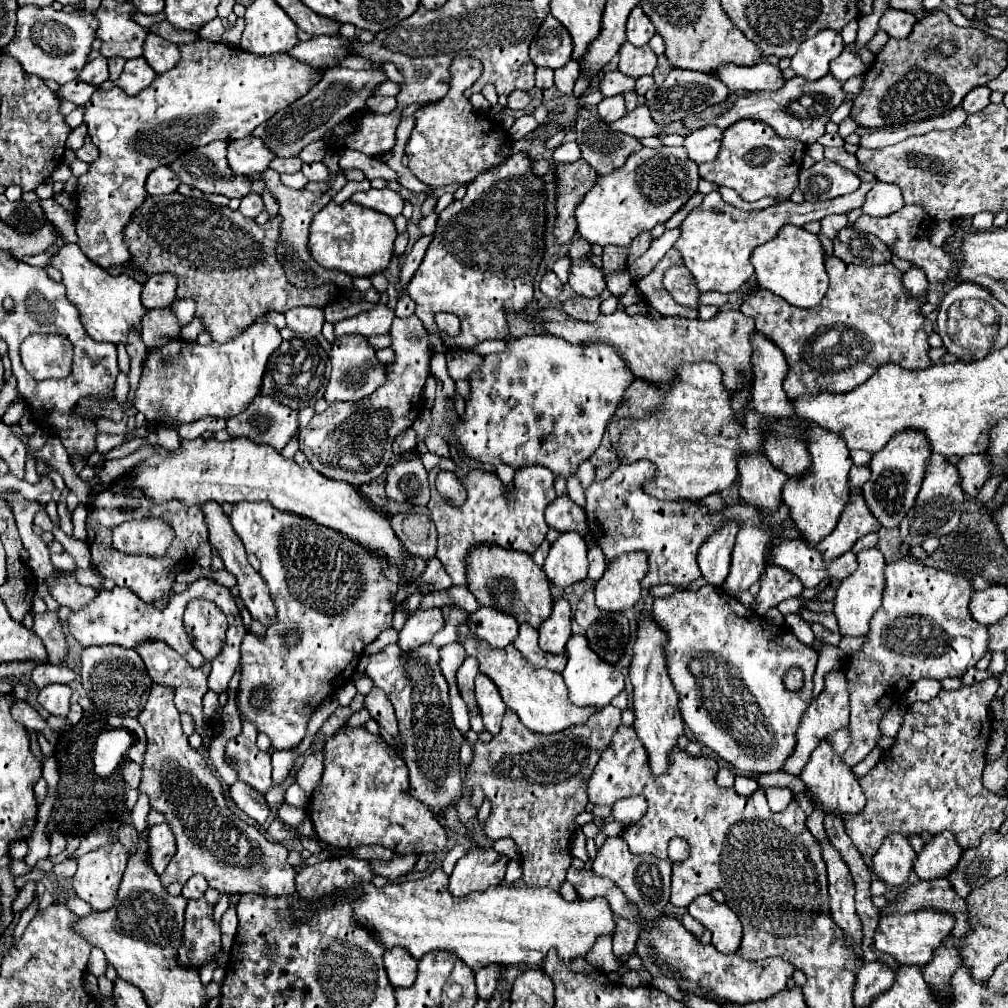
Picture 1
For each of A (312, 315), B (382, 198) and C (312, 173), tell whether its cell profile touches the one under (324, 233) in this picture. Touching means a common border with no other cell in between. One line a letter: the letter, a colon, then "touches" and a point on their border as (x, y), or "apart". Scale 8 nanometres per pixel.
A: apart
B: touches (371, 208)
C: apart

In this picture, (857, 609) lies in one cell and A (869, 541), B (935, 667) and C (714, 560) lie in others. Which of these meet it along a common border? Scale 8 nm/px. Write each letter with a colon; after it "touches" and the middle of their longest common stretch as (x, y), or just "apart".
A: touches (865, 548)
B: touches (881, 600)
C: apart

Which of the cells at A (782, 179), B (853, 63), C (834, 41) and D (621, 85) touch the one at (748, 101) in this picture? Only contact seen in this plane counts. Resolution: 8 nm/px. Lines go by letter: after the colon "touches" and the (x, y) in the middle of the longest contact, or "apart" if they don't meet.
A: touches (771, 127)
B: touches (835, 78)
C: touches (812, 79)
D: apart

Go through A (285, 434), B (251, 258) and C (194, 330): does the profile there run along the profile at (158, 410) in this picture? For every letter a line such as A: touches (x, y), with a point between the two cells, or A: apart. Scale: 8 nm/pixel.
A: touches (244, 409)
B: touches (235, 336)
C: touches (186, 341)

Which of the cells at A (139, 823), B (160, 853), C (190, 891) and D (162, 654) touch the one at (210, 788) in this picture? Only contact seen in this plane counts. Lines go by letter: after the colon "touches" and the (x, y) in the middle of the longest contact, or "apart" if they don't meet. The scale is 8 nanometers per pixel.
A: touches (148, 799)
B: touches (175, 845)
C: touches (200, 874)
D: touches (173, 696)

